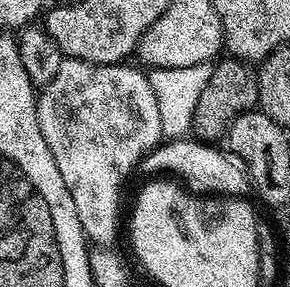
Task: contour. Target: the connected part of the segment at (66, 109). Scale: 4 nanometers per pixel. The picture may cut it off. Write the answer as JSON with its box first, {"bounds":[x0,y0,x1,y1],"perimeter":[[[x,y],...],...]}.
{"bounds":[36,58,162,246],"perimeter":[[[66,58],[62,66],[58,66],[58,75],[39,93],[36,101],[38,126],[42,130],[42,138],[46,138],[46,146],[50,146],[50,154],[54,154],[54,162],[58,162],[58,174],[62,174],[62,182],[66,182],[66,190],[70,190],[70,198],[74,198],[74,210],[78,210],[78,222],[82,222],[82,230],[89,241],[96,246],[112,246],[116,240],[116,231],[120,228],[120,191],[124,188],[124,179],[137,171],[140,161],[152,151],[162,140],[162,122],[159,118],[158,102],[155,101],[154,90],[149,77],[139,67],[127,68],[127,63],[91,64],[85,60]]]}

